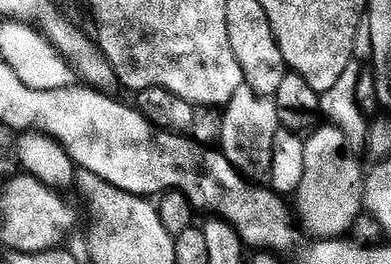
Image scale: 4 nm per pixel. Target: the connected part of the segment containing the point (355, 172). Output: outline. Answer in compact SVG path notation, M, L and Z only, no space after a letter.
M322 126L316 127L314 131L310 133L306 137L305 140L305 174L301 178L301 186L299 187L297 193L297 199L299 199L299 212L297 208L297 216L303 219L303 224L305 227L308 228L309 231L315 235L315 238L318 238L320 241L323 242L330 242L333 240L337 240L348 235L347 231L350 230L351 227L354 226L355 223L359 220L359 215L364 215L365 212L365 168L363 172L363 168L359 165L359 156L353 154L351 148L347 145L347 140L345 138L345 134L341 132L339 128L334 128L332 126Z

